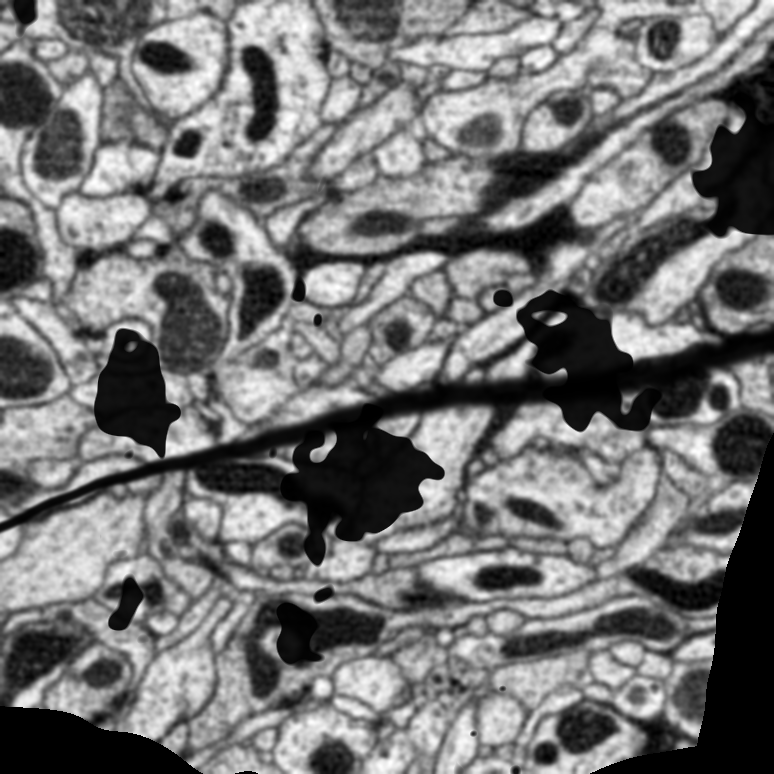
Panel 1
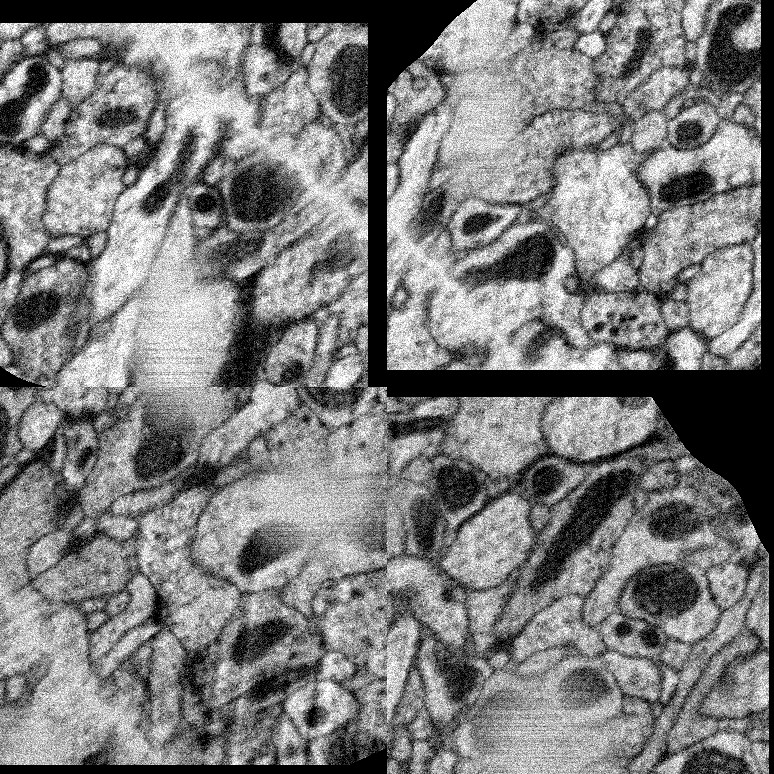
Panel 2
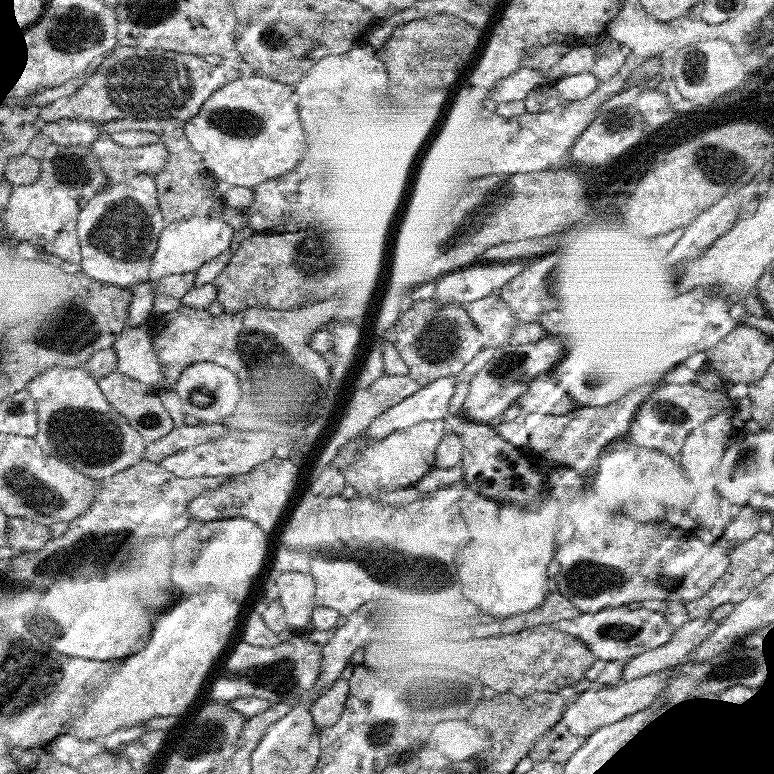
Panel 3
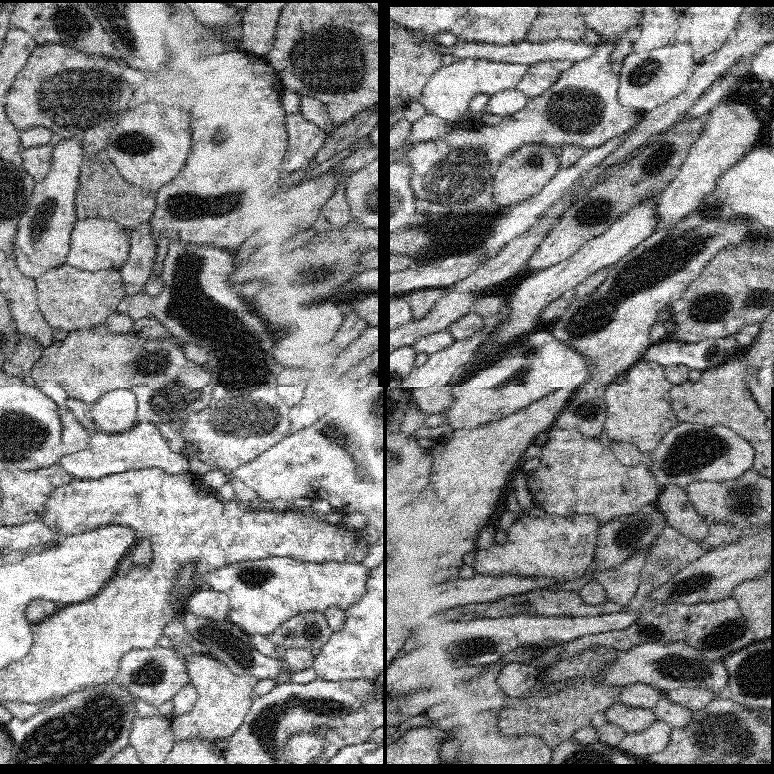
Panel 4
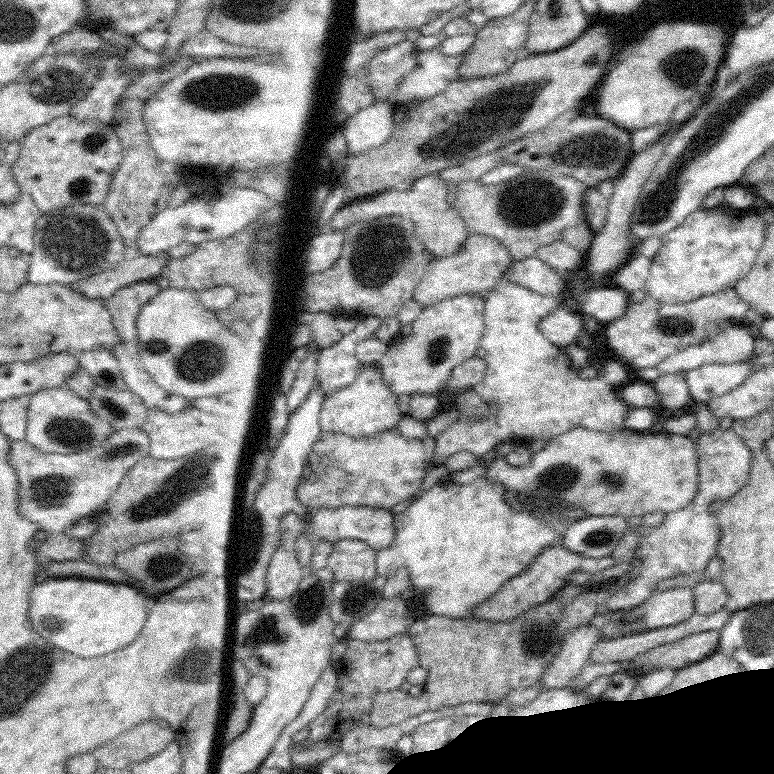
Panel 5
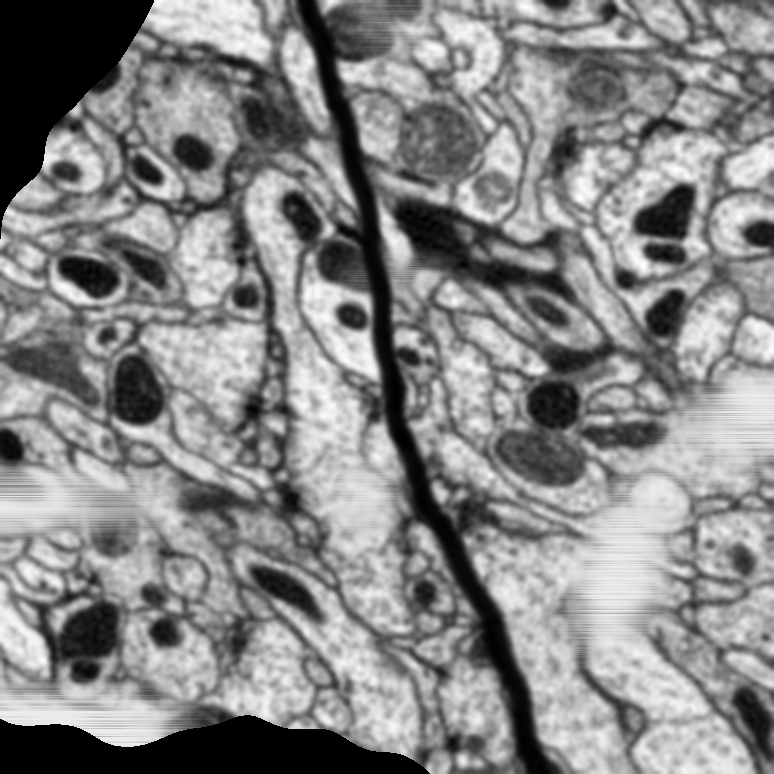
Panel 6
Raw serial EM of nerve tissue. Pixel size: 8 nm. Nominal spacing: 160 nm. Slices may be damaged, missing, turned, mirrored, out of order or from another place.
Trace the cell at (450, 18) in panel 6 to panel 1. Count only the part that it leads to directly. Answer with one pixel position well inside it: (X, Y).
(464, 51)

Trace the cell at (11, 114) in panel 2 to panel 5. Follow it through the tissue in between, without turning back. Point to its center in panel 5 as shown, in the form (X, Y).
(708, 382)

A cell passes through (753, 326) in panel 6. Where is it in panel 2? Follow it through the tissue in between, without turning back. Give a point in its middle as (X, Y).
(273, 397)

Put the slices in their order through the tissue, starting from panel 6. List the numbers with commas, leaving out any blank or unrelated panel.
6, 4, 1, 3, 2, 5

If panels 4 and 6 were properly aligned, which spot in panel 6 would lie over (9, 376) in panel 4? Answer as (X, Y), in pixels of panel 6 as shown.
(773, 497)

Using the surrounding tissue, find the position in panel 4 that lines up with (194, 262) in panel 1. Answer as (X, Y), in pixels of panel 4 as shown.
(177, 337)

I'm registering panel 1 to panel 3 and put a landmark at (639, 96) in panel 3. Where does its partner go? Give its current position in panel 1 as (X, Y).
(601, 72)

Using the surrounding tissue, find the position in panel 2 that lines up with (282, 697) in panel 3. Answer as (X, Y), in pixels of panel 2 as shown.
(745, 18)

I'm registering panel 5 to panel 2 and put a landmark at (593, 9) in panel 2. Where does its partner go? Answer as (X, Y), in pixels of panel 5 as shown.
(418, 707)

